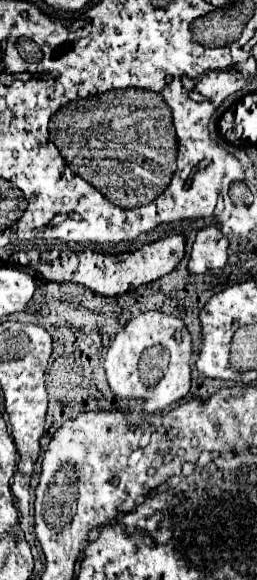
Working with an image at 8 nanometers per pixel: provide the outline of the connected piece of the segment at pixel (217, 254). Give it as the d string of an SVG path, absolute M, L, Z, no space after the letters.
M204 226L194 240L188 270L192 274L204 274L212 268L222 268L226 264L228 238L216 226Z

